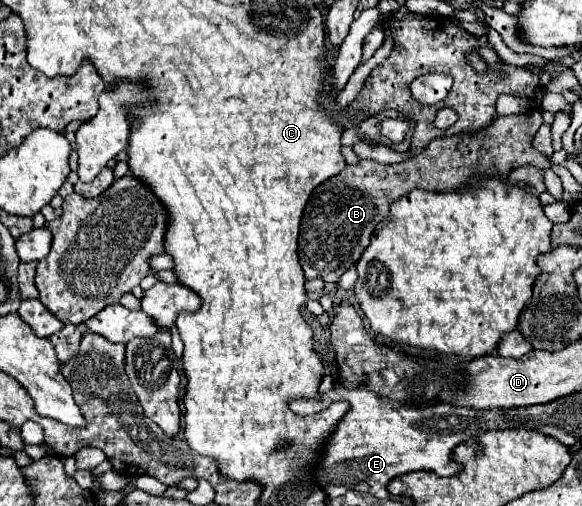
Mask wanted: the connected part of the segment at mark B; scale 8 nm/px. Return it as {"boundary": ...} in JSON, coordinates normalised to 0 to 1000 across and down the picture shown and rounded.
{"boundary":[[[926,213],[857,229],[851,245],[820,265],[796,261],[771,273],[747,273],[723,304],[699,320],[658,328],[641,316],[620,316],[610,328],[596,328],[586,344],[558,356],[534,383],[517,435],[514,518],[524,534],[524,549],[579,557],[586,542],[620,510],[624,494],[634,486],[644,447],[665,427],[668,407],[713,372],[734,379],[775,379],[806,364],[813,348],[871,352],[878,336],[895,328],[947,332],[947,316],[912,285],[930,241]]]}

